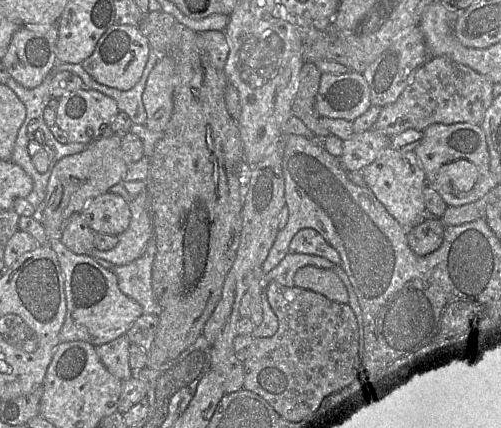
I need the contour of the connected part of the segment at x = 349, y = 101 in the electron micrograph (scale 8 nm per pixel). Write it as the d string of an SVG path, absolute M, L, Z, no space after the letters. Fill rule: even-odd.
M362 73L321 74L314 103L319 117L352 122L370 106L370 90Z

